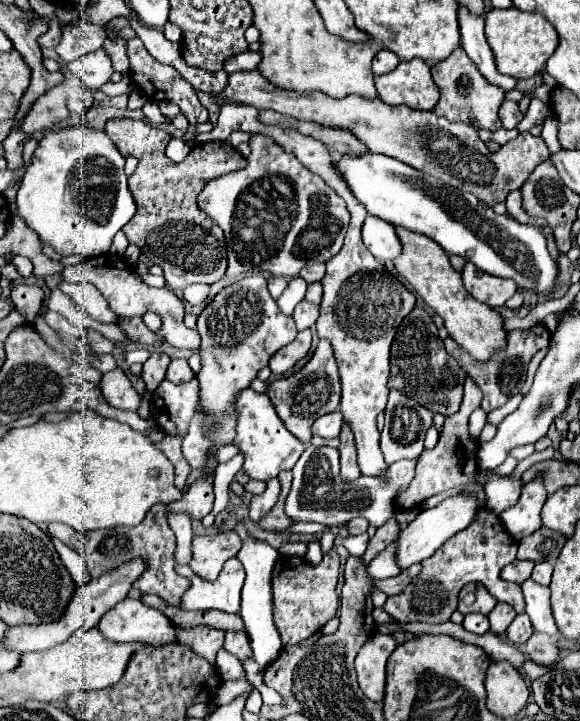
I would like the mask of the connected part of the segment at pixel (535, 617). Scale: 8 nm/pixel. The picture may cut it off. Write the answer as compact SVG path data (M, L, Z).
M528 579L522 583L522 593L526 599L526 613L532 619L534 631L554 637L558 629L556 629L556 623L550 611L550 589L536 585L536 581Z

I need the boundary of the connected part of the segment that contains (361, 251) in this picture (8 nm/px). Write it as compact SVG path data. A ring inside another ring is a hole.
M222 97L220 103L220 117L216 127L210 133L196 135L196 143L206 141L226 141L232 131L248 131L248 133L262 133L278 141L278 145L294 153L304 167L308 167L312 173L320 175L340 197L344 197L348 211L352 215L346 241L342 249L326 261L326 275L322 279L324 285L324 299L320 305L320 317L316 321L316 333L318 339L328 339L334 357L338 363L338 373L342 381L342 399L340 399L340 413L344 415L344 421L350 425L354 437L356 437L356 449L358 449L358 465L362 475L382 475L388 465L384 463L382 451L378 447L380 431L376 429L376 417L384 411L386 399L388 399L388 365L390 365L390 345L396 335L396 327L402 323L402 319L414 309L414 295L394 277L390 275L376 259L374 255L364 247L362 243L362 225L366 219L366 209L360 205L352 193L348 191L346 183L334 169L334 157L328 153L328 149L306 135L300 135L294 129L284 127L268 127L258 121L258 109L252 109L252 105L236 105L236 101L228 101L228 97Z

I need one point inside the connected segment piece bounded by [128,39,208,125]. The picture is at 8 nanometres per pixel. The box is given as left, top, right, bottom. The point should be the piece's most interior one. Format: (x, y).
(160, 82)

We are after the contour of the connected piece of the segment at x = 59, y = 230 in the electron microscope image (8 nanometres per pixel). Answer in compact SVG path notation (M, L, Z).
M84 125L46 133L32 155L32 163L20 183L16 197L16 215L38 233L40 243L50 245L60 255L98 257L108 253L114 235L134 217L136 203L128 189L124 173L124 157L104 131L88 129Z

